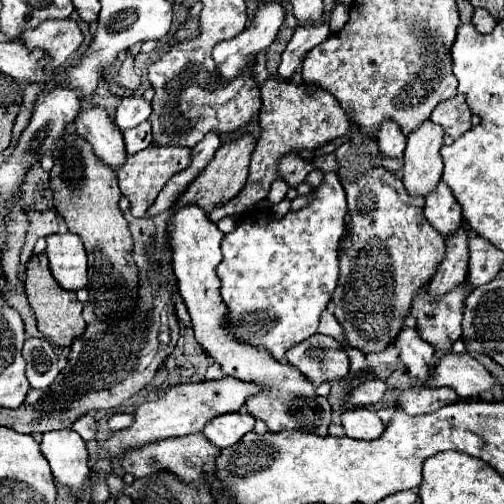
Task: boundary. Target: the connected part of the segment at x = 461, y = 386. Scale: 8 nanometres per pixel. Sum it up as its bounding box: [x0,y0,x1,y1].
[425,352,499,398]

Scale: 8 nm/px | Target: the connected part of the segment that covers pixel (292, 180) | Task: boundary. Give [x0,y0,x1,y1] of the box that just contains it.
[279,152,315,188]

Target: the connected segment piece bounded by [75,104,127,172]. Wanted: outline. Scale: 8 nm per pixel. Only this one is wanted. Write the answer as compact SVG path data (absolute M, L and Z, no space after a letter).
M85 104L75 120L75 126L77 134L93 146L95 156L103 160L105 166L117 172L117 168L121 168L121 162L127 160L127 152L125 152L123 134L111 122L107 112L99 106Z

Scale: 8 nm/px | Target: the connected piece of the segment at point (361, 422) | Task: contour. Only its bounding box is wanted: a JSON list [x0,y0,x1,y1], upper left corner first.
[341,408,385,438]

